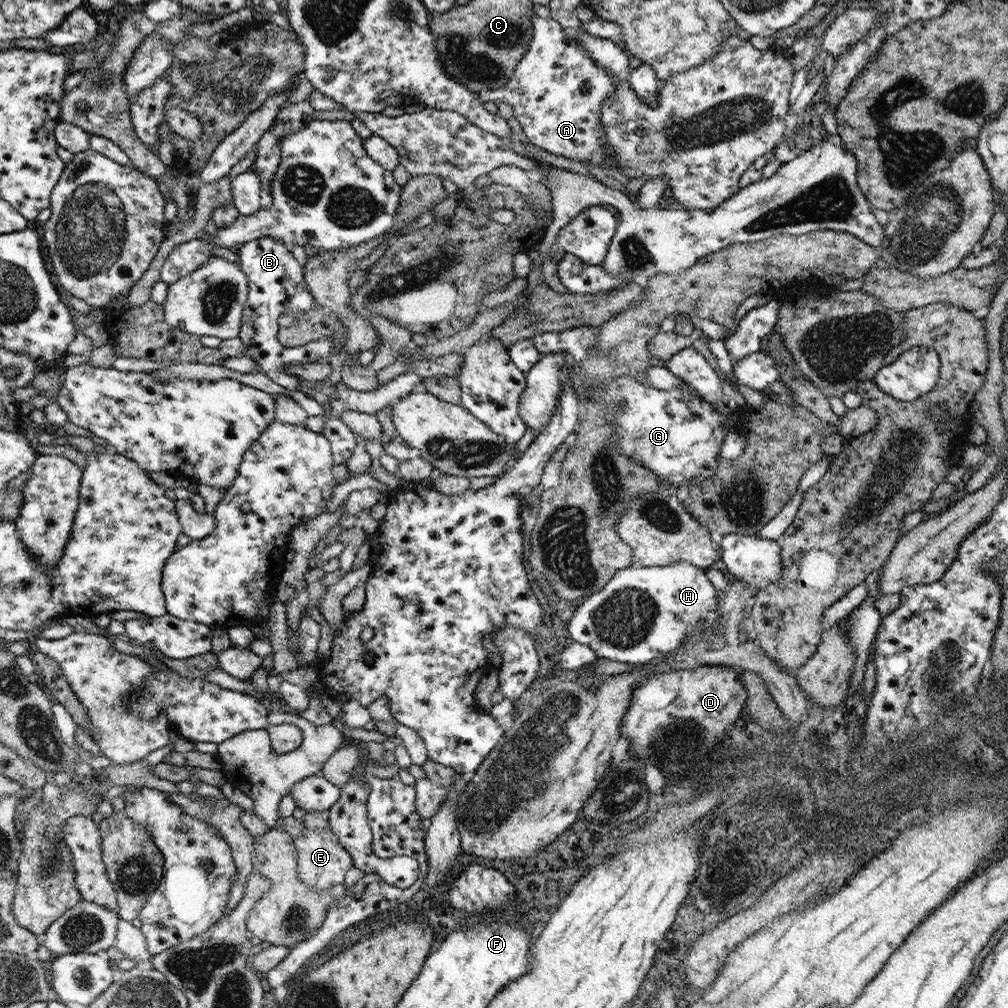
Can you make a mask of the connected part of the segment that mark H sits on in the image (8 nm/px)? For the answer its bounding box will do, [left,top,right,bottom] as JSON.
[568,561,720,665]

